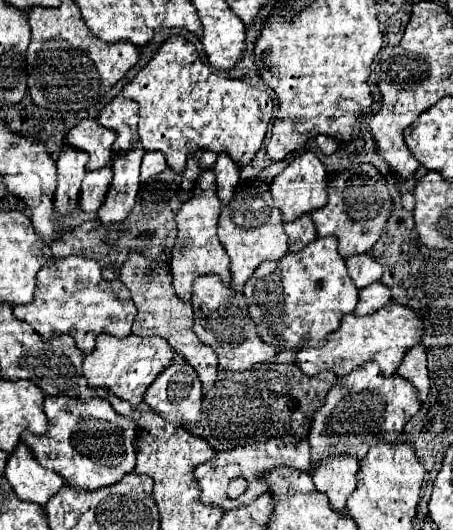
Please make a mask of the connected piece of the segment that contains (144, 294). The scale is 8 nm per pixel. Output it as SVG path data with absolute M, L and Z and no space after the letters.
M134 250L128 254L128 258L120 270L120 280L130 290L132 300L138 308L138 316L134 320L132 334L164 338L172 346L174 352L184 356L186 362L194 366L198 378L204 386L204 392L208 392L216 382L216 372L218 372L216 354L194 336L194 332L192 332L192 304L184 302L176 296L174 286L172 286L170 266L168 264L156 264L150 258L144 258L142 252Z

